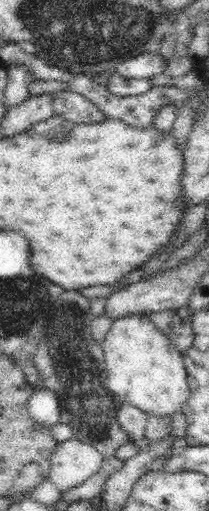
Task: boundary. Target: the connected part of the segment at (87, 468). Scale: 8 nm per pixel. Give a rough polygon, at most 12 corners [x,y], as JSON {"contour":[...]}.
{"contour":[[56,443],[49,480],[63,494],[97,474],[103,455]]}

